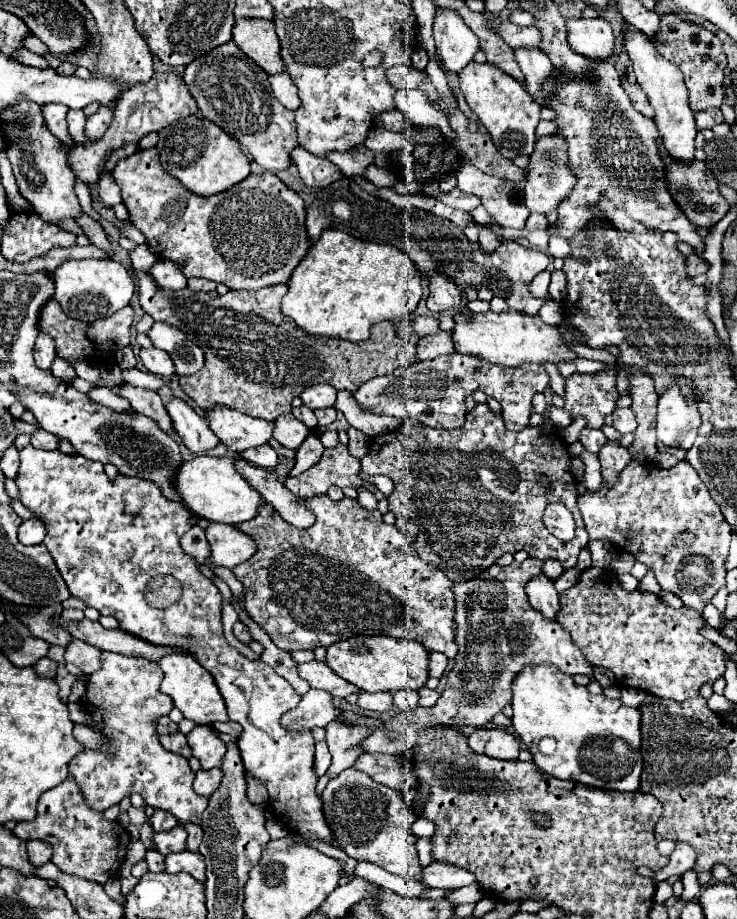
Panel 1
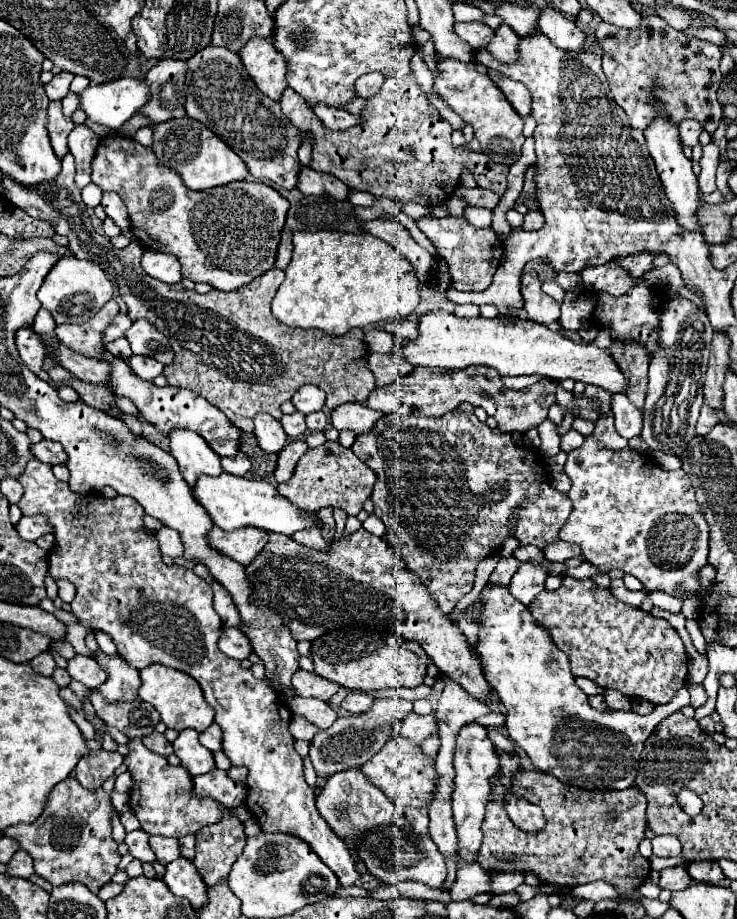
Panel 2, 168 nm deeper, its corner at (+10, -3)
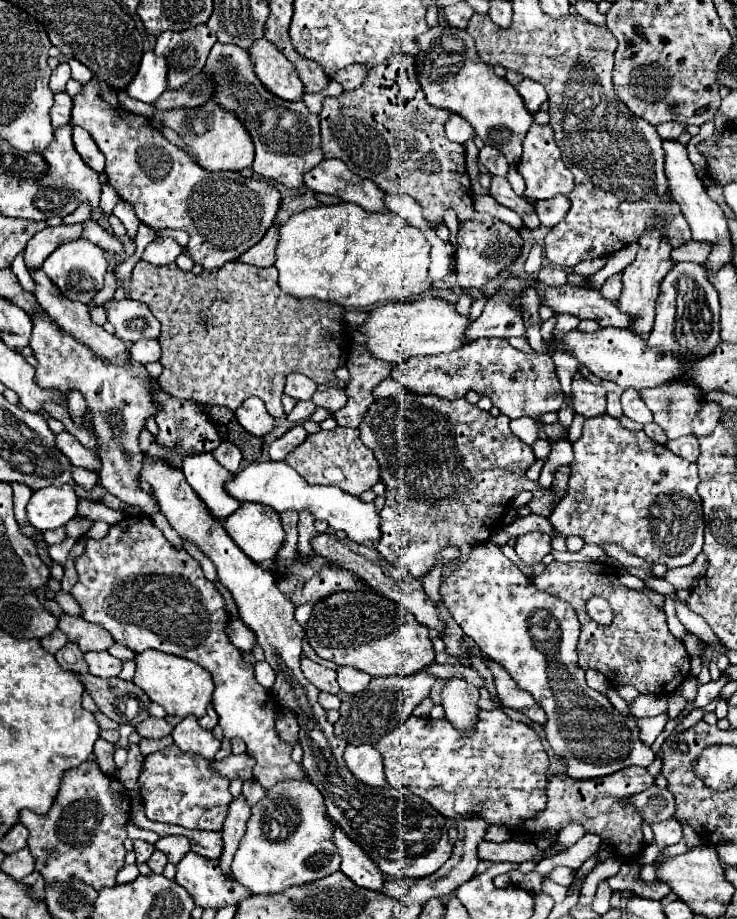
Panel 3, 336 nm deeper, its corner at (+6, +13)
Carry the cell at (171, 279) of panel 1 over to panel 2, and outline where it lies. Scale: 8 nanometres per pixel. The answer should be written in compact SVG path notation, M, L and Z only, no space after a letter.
M146 250L142 256L142 268L146 274L156 280L162 280L164 284L178 284L182 280L180 262L170 254Z

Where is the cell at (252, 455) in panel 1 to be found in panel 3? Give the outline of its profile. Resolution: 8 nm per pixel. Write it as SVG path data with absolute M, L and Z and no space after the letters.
M222 442L216 450L214 450L214 460L218 460L218 464L222 464L228 472L236 474L240 470L240 462L242 462L242 452L230 444L230 442Z

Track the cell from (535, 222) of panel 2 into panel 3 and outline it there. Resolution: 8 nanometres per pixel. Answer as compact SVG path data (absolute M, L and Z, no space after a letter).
M564 194L536 202L536 214L540 218L540 224L548 226L548 228L556 226L566 216L568 210L570 210L570 198Z

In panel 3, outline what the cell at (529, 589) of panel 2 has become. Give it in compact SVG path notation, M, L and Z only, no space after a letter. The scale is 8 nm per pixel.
M530 532L524 536L516 538L516 554L520 556L520 560L524 560L526 564L538 564L542 562L542 558L546 554L550 554L552 546L550 546L550 536L542 534L542 532Z

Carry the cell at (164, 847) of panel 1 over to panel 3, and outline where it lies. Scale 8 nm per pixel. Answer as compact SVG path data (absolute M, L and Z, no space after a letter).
M166 836L156 842L156 848L166 854L168 862L178 864L182 856L190 852L190 842L186 836Z

